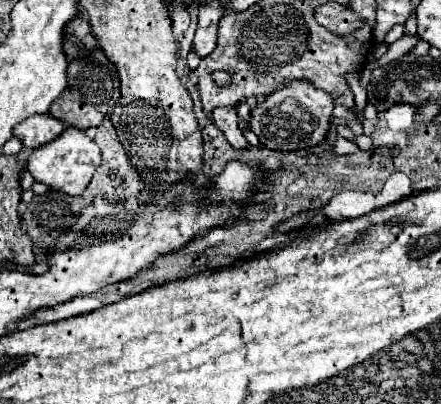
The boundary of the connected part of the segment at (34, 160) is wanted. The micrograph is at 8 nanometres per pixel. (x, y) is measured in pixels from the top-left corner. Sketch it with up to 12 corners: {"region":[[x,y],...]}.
{"region":[[67,128],[27,158],[35,182],[81,196],[101,162],[83,130]]}

